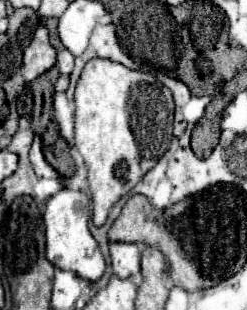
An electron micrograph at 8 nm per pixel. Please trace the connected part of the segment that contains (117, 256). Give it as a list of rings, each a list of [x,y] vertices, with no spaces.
[[[111,243],[111,265],[117,277],[127,279],[139,273],[141,249],[137,243]]]

